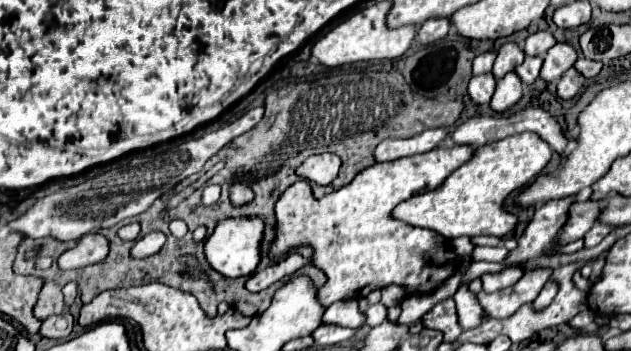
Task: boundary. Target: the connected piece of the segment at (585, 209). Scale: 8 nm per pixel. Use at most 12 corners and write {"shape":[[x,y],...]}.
{"shape":[[578,201],[570,209],[560,243],[582,239],[600,215],[600,203]]}

